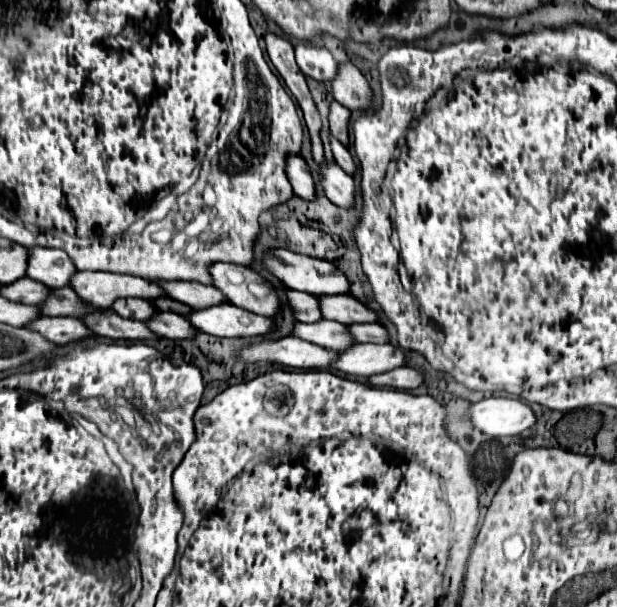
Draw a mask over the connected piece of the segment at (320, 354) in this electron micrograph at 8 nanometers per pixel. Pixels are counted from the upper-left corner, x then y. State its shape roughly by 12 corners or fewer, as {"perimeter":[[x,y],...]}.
{"perimeter":[[299,337],[263,341],[239,351],[243,361],[329,369],[337,351]]}

